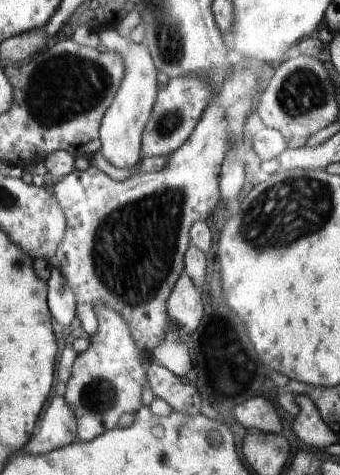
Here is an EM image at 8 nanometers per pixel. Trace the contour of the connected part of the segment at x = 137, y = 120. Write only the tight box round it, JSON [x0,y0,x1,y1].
[98,30,158,168]

